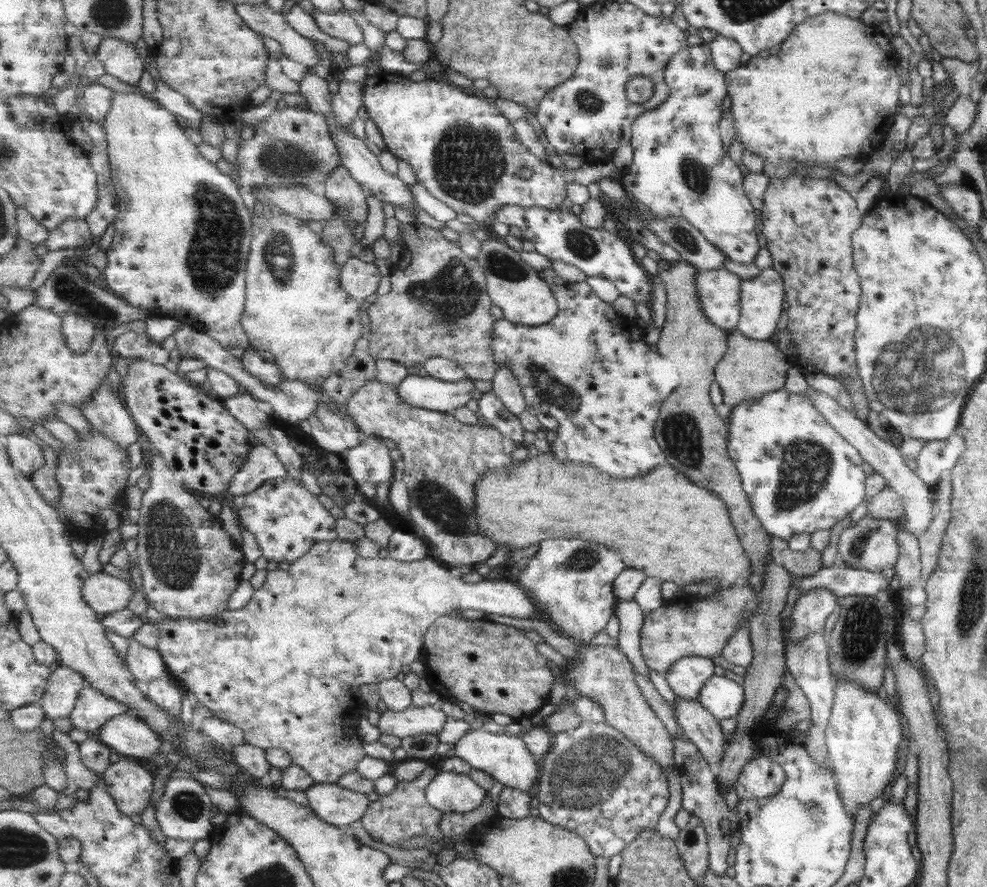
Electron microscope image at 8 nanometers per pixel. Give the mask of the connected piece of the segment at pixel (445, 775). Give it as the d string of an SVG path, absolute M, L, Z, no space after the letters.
M439 771L426 795L429 804L444 813L466 813L479 808L487 798L487 789L468 774Z

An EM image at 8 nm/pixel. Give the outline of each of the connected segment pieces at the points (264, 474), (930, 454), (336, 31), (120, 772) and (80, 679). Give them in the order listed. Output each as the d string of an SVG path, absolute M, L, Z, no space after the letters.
M254 444L249 451L249 460L234 476L228 492L236 496L243 496L257 491L265 482L272 478L281 478L288 474L287 467L278 457L277 448L273 445Z
M953 432L949 440L935 440L933 444L925 444L921 452L921 468L916 468L916 475L927 487L934 487L940 478L947 476L955 462L964 451L964 440Z
M314 10L314 19L317 26L341 40L346 40L351 45L357 45L364 42L364 29L360 27L358 22L355 22L353 18L345 11L333 14L327 14L321 12L321 10Z
M114 759L104 779L108 791L124 813L140 815L151 805L156 778L135 759Z
M58 665L53 668L51 678L41 703L46 717L69 718L78 704L79 694L87 686L85 677L68 666Z

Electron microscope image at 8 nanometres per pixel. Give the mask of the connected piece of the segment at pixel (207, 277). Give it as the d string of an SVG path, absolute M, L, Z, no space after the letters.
M114 92L111 110L102 125L106 132L109 147L112 183L117 191L117 200L119 200L119 217L115 222L117 232L112 239L113 243L109 251L106 252L108 267L103 273L107 287L129 304L150 310L150 314L155 317L171 317L199 327L227 350L231 350L231 348L245 350L250 347L249 337L247 337L242 325L242 316L245 314L246 291L248 290L245 278L247 278L247 262L249 262L249 251L251 251L251 240L253 240L253 234L251 234L253 222L251 222L251 213L245 208L245 202L239 194L237 181L232 176L221 172L215 163L204 157L200 148L185 136L183 128L175 119L175 115L158 100L153 101L145 98L143 94L137 92Z

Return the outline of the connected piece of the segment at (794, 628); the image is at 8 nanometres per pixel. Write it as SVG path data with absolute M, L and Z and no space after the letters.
M814 588L808 590L805 594L801 594L798 597L790 611L790 627L783 633L784 638L792 640L792 642L800 642L810 632L818 632L822 634L824 632L824 620L828 617L828 614L833 612L833 609L837 608L837 598L833 596L826 588Z

